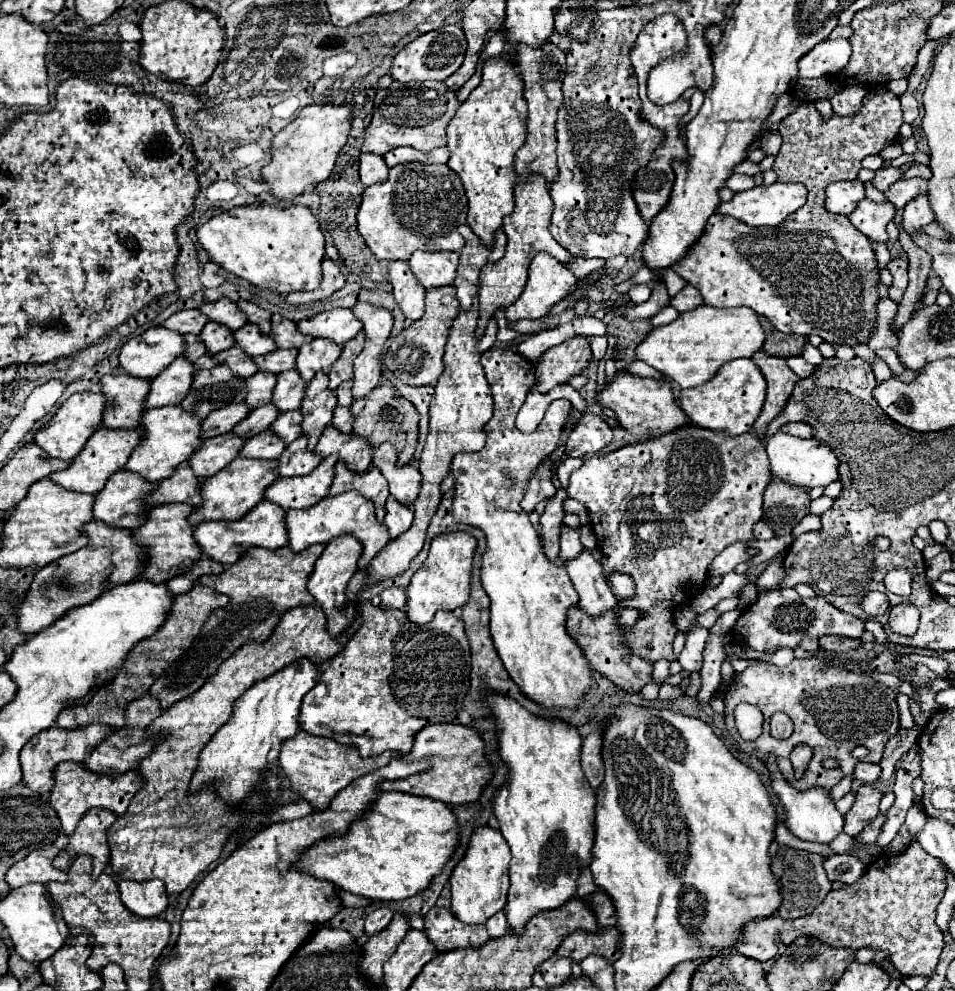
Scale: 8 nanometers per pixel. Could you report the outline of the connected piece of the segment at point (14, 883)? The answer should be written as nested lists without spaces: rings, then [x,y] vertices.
[[[62,834],[60,842],[54,848],[38,848],[34,852],[30,852],[24,860],[16,862],[8,872],[6,872],[6,882],[10,888],[20,888],[28,882],[40,882],[46,884],[50,880],[58,880],[64,882],[66,880],[66,872],[56,870],[52,866],[52,860],[56,858],[56,854],[68,844],[68,836]]]

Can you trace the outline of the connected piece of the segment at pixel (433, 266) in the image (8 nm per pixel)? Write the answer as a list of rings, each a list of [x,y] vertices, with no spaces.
[[[414,252],[408,264],[420,286],[432,290],[454,282],[458,252]]]

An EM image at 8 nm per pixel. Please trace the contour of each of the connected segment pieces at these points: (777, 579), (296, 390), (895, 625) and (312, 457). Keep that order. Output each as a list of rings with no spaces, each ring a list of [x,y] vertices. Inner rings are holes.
[[[777,558],[769,563],[767,569],[758,578],[756,585],[765,589],[771,589],[780,583],[785,577],[783,560]]]
[[[286,370],[286,372],[280,372],[276,380],[278,382],[272,392],[272,404],[280,412],[298,410],[304,398],[304,386],[306,386],[304,382],[300,382],[300,374],[296,374],[296,370]]]
[[[898,604],[890,610],[890,629],[903,636],[913,636],[919,626],[920,613],[912,604]]]
[[[300,436],[292,444],[286,446],[282,456],[278,458],[278,478],[286,476],[304,476],[312,472],[322,460],[316,454],[306,450],[306,438]]]

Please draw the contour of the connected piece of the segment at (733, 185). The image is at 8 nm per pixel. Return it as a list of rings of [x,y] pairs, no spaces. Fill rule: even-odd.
[[[732,174],[726,182],[724,182],[726,188],[730,188],[734,194],[740,192],[740,190],[746,190],[746,188],[752,188],[756,186],[754,184],[754,178],[752,176],[744,176],[744,174]]]

